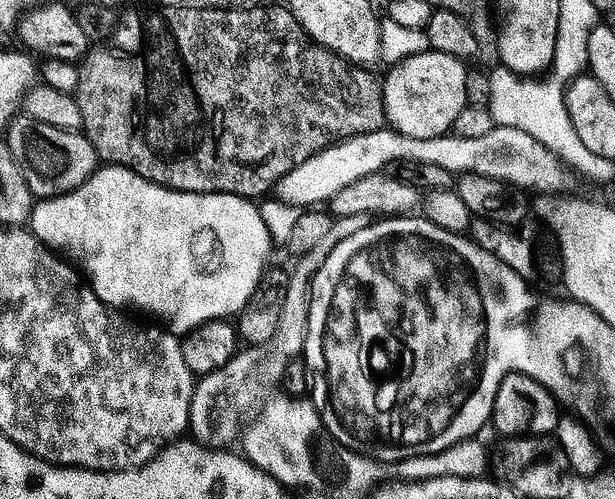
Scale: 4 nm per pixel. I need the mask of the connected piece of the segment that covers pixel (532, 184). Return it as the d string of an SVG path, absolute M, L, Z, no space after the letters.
M495 126L492 132L482 138L463 138L448 134L435 139L409 138L392 128L384 128L325 148L285 175L275 185L273 192L280 203L294 210L307 210L326 205L334 197L347 191L351 184L382 173L391 164L395 166L401 163L440 166L454 176L493 178L504 184L515 185L524 192L541 192L540 195L543 196L562 193L559 191L564 188L570 176L553 152L531 135L514 127Z

